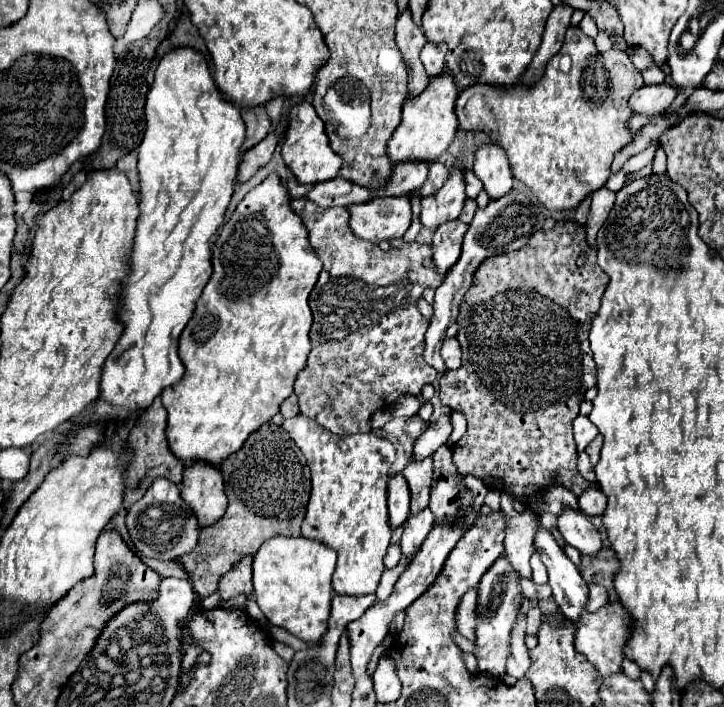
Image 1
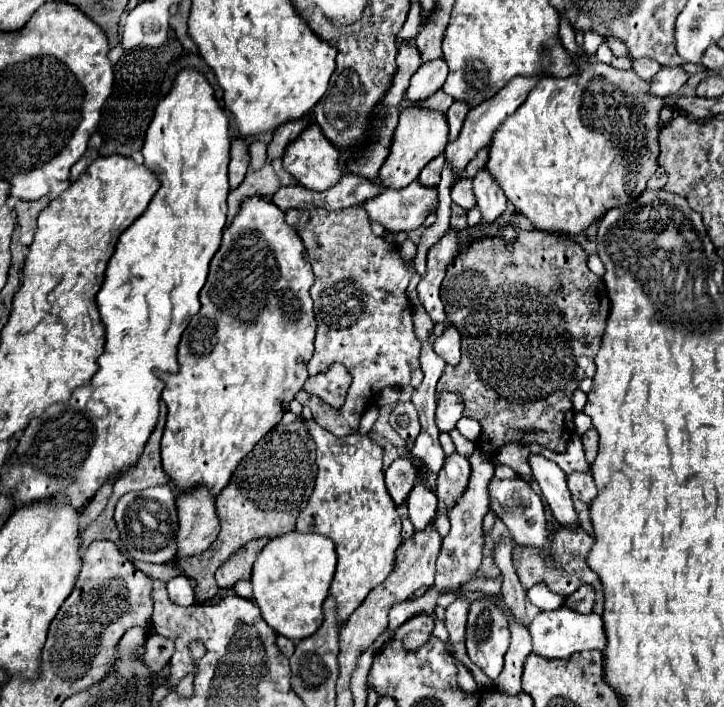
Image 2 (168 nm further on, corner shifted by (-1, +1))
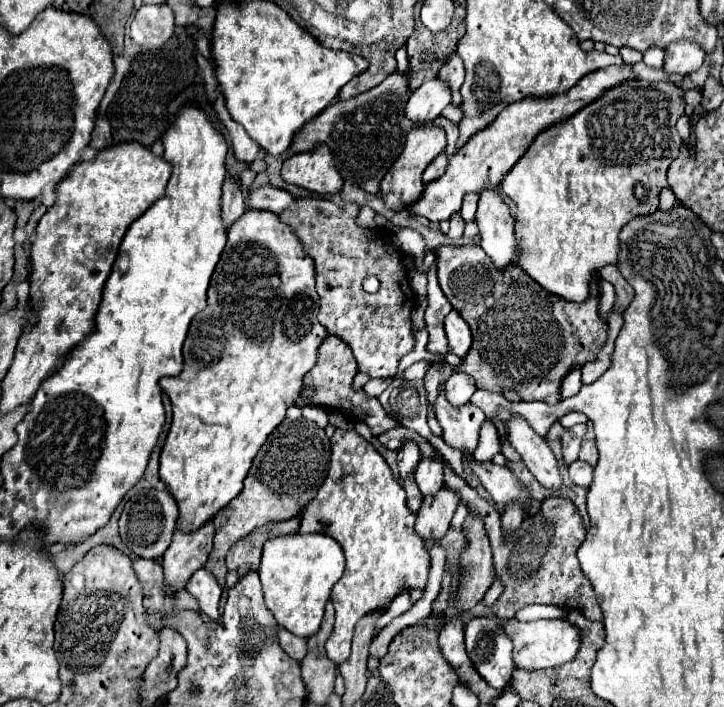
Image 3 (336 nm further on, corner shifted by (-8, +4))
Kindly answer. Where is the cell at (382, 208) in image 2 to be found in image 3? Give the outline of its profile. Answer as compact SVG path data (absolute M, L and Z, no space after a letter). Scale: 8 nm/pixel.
M610 65L606 69L588 73L586 77L582 77L570 91L560 93L560 95L550 95L550 97L528 97L528 99L520 99L516 103L510 103L496 121L492 121L484 131L478 131L448 163L446 173L424 185L424 193L420 195L420 199L412 205L408 205L408 213L410 215L422 215L426 217L430 223L438 223L442 219L450 219L452 213L460 211L462 205L462 197L470 191L482 191L482 189L494 189L500 185L502 177L512 169L512 165L520 159L520 155L524 155L524 151L530 147L530 143L534 141L534 137L544 131L546 127L550 127L552 123L558 123L562 119L568 119L570 115L574 115L578 109L582 109L586 103L592 103L596 97L600 97L606 89L614 87L616 83L624 83L628 79L632 79L634 73L630 71L628 65Z

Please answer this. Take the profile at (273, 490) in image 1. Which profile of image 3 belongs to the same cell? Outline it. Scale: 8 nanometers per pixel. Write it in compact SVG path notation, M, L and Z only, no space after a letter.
M284 419L282 425L272 431L272 435L266 439L266 443L260 447L258 455L252 461L252 467L248 471L248 477L244 479L244 489L224 511L218 511L214 517L216 525L216 537L214 537L214 549L204 565L206 571L212 571L216 581L226 587L226 565L224 557L228 549L246 537L250 531L266 525L266 523L278 523L288 521L296 517L304 505L318 493L320 485L326 479L330 467L330 441L316 423L300 419L290 421Z

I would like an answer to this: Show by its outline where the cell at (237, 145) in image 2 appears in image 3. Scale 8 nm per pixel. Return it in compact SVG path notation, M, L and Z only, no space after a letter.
M230 175L226 177L224 181L224 187L222 187L222 219L224 219L224 225L232 225L240 215L244 215L244 191L242 191L242 185L238 181L236 175Z

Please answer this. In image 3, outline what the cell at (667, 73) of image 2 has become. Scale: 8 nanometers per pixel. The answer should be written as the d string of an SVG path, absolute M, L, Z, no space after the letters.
M676 41L666 47L664 71L668 75L690 75L704 63L704 51L694 41Z

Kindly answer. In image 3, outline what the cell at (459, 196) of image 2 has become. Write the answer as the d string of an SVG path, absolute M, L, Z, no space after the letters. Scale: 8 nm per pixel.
M468 193L468 195L464 195L462 209L460 209L460 213L462 213L464 221L474 219L474 213L476 213L476 203L478 203L478 193Z

